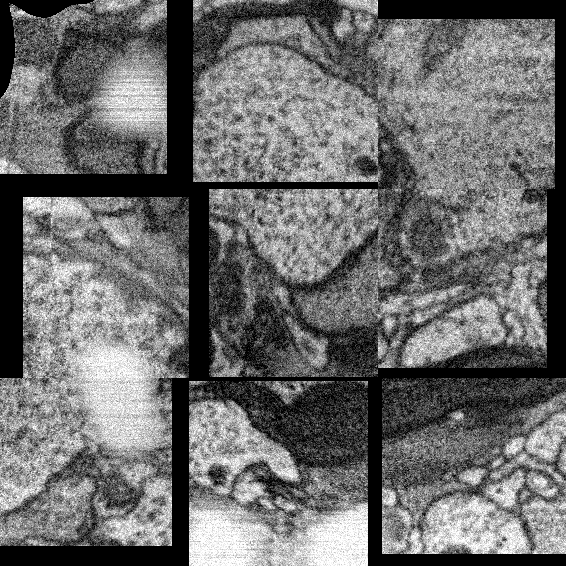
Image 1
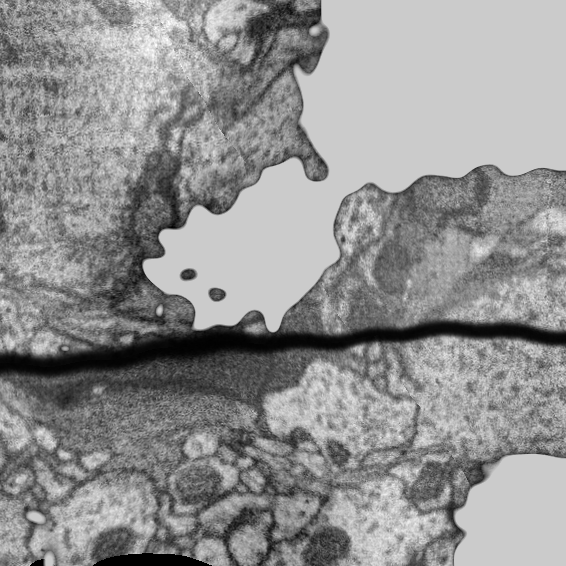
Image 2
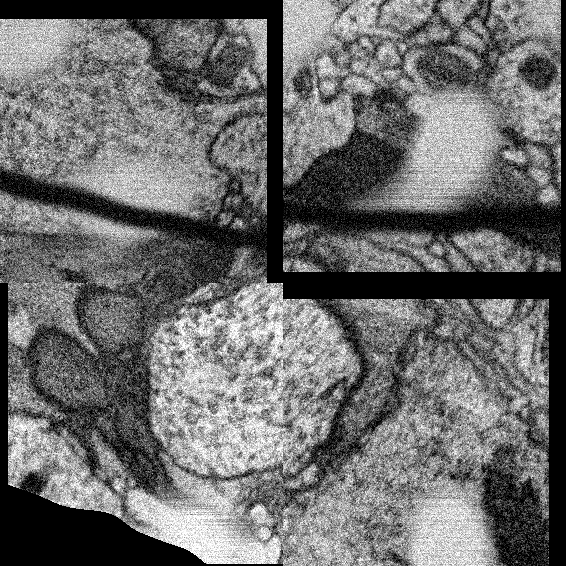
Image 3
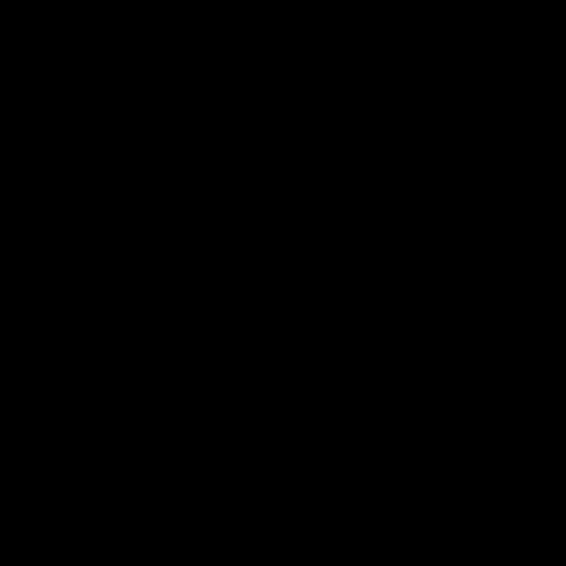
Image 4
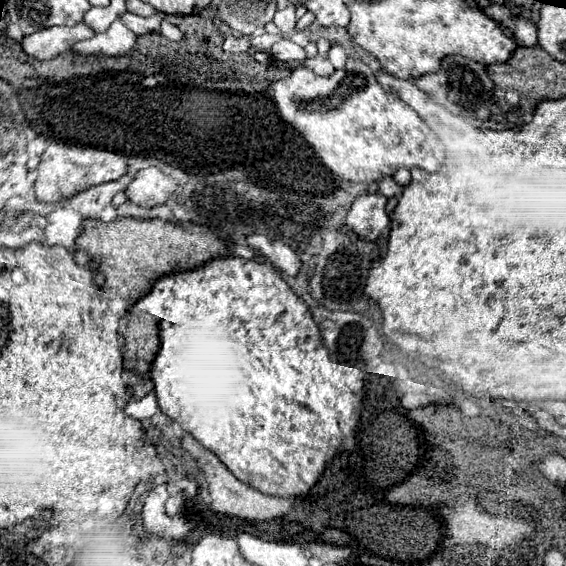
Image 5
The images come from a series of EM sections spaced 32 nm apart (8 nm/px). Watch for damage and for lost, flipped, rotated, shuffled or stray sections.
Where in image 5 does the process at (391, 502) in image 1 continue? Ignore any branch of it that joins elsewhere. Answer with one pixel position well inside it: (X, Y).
(242, 43)

